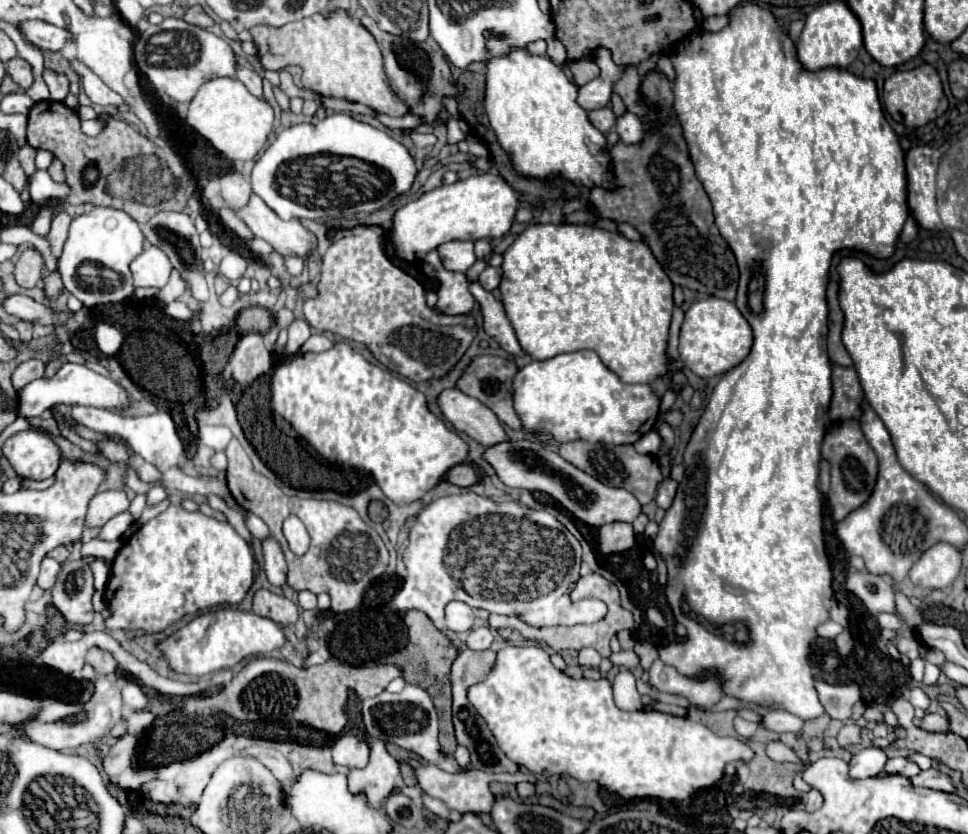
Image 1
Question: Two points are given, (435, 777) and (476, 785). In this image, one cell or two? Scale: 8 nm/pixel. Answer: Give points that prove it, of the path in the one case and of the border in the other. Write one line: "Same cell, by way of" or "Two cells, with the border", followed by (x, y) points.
Same cell, by way of (453, 778)

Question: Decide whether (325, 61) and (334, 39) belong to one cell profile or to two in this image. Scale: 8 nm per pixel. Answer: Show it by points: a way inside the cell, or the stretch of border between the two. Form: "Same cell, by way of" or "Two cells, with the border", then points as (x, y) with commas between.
Same cell, by way of (329, 50)

